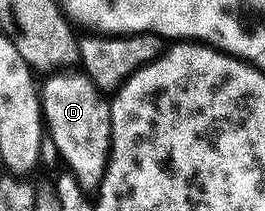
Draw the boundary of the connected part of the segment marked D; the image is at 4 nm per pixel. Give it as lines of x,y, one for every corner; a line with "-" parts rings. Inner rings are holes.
70,68
49,75
47,82
43,81
40,86
42,95
42,117
48,138
54,141
58,154
67,171
76,176
78,182
88,192
97,191
102,177
106,171
106,165
110,159
110,137
112,136
112,120
110,119
110,98
98,89
88,75
75,72

